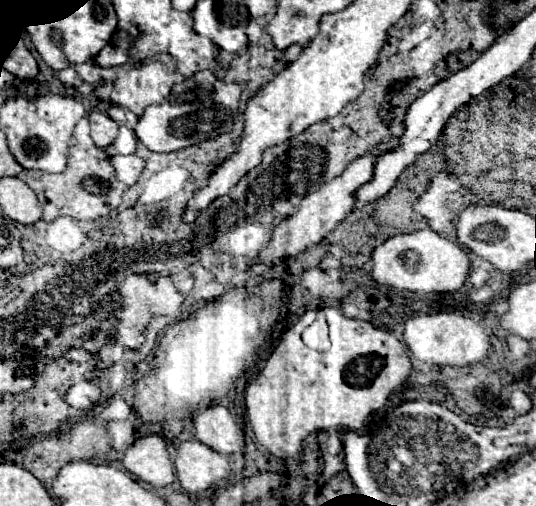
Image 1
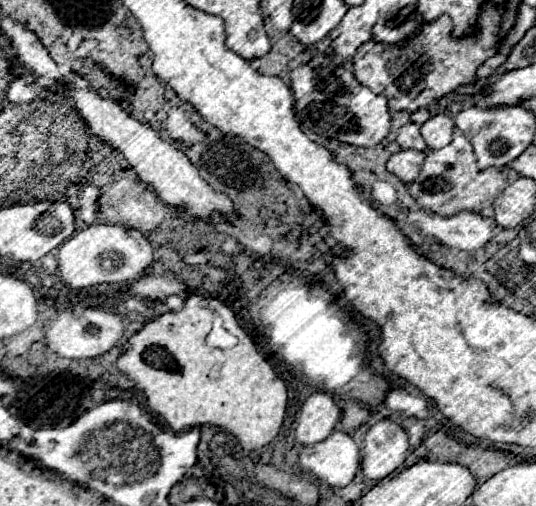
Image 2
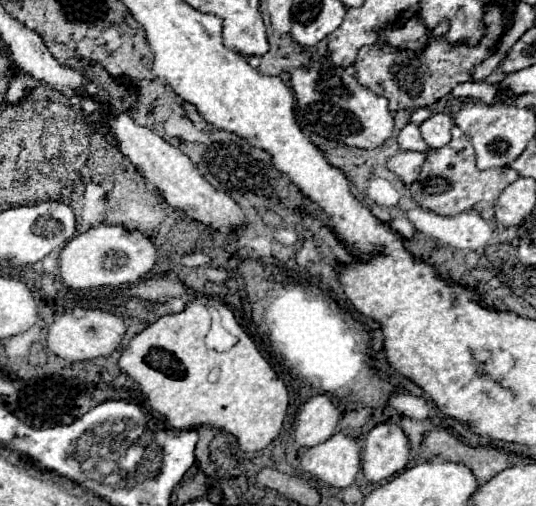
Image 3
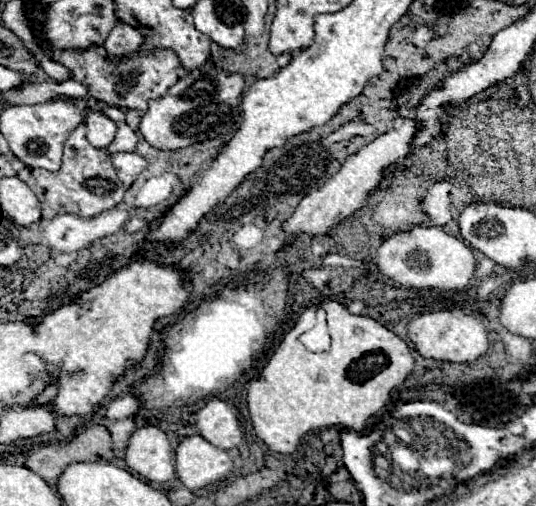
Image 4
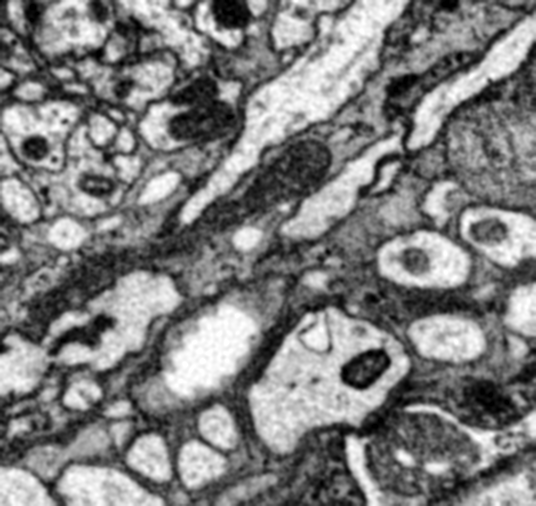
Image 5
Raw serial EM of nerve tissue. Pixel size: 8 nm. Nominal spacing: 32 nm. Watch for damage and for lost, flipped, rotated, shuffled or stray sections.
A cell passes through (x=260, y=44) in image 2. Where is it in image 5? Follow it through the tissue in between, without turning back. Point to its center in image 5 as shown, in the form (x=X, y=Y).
(x=301, y=0)

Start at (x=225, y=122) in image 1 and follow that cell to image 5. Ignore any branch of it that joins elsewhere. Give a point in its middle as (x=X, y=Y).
(x=204, y=106)

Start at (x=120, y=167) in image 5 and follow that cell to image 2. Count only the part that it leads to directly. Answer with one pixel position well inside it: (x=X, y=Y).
(x=406, y=165)

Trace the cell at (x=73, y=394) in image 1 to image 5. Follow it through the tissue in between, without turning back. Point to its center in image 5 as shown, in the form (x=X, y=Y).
(x=115, y=323)

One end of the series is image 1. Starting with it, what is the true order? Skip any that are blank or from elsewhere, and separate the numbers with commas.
1, 5, 4, 3, 2

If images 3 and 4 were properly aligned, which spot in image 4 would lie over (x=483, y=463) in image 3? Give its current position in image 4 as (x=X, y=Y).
(x=52, y=463)

